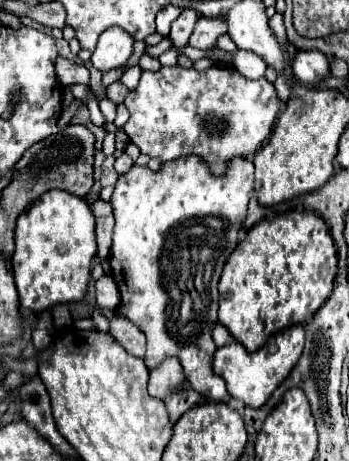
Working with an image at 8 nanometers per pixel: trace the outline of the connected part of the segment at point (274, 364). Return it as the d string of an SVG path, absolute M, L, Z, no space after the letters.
M301 324L287 326L285 330L273 334L273 338L269 338L269 342L265 342L265 346L253 354L249 354L245 346L241 346L241 342L229 340L223 348L217 348L213 370L227 382L231 398L243 400L251 408L261 408L269 400L273 390L289 376L291 368L297 364L303 352L303 344L305 344L305 332Z

